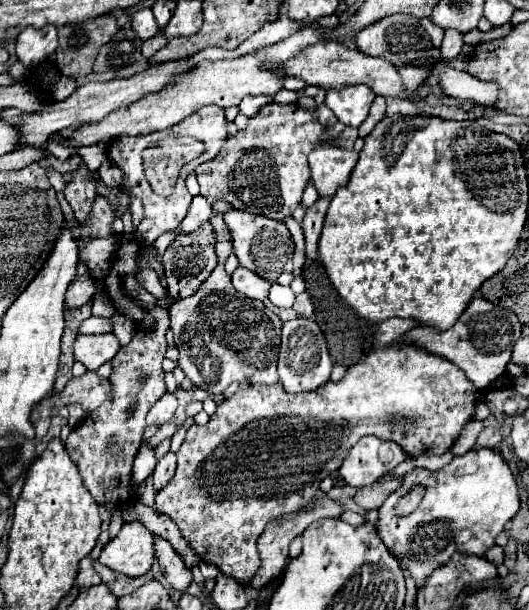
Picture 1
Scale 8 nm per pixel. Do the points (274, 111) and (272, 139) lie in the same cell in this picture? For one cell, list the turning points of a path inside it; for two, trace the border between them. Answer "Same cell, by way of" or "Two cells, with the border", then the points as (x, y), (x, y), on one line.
Same cell, by way of (272, 125)

